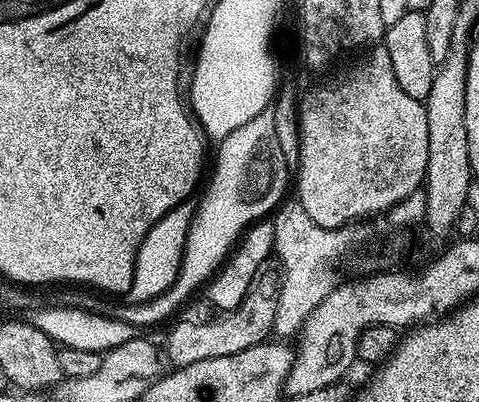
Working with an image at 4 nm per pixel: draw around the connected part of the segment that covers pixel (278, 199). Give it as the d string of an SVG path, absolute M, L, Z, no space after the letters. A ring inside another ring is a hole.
M270 110L256 114L252 122L244 122L240 130L232 130L217 148L218 161L214 164L206 193L197 201L178 276L166 292L154 299L143 304L126 302L126 316L134 316L134 325L140 320L148 321L150 326L157 325L158 320L164 319L173 308L180 307L198 287L199 291L226 263L242 233L251 224L273 213L287 195L286 179L291 179L292 172L286 168Z

